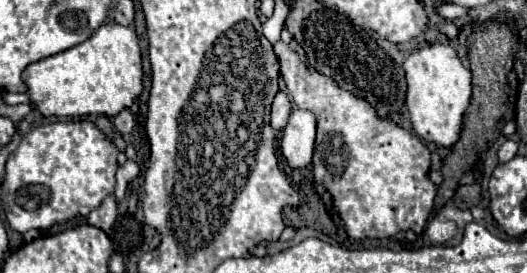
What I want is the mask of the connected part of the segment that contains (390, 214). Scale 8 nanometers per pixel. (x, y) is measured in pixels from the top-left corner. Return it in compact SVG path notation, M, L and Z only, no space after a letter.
M278 40L274 44L274 52L280 60L280 74L286 82L288 94L294 98L298 108L306 108L316 116L316 148L314 148L314 178L322 184L334 198L334 206L338 208L340 218L346 224L346 232L350 238L390 238L400 230L414 230L422 234L428 222L428 216L434 208L436 186L428 178L430 170L430 150L422 144L422 140L408 130L394 124L390 118L380 118L374 106L348 92L342 90L334 78L316 72L308 62L304 62L298 52L294 52L286 42Z

